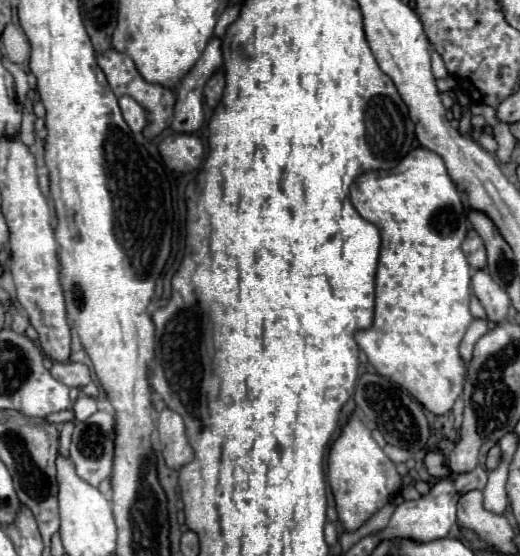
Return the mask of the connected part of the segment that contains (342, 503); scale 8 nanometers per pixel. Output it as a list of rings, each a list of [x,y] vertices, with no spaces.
[[[354,414],[344,426],[340,438],[331,444],[327,457],[326,481],[332,489],[338,520],[346,532],[358,530],[368,518],[372,518],[390,498],[400,490],[402,476],[398,474],[394,462],[382,452],[382,448],[370,436],[358,414]]]

